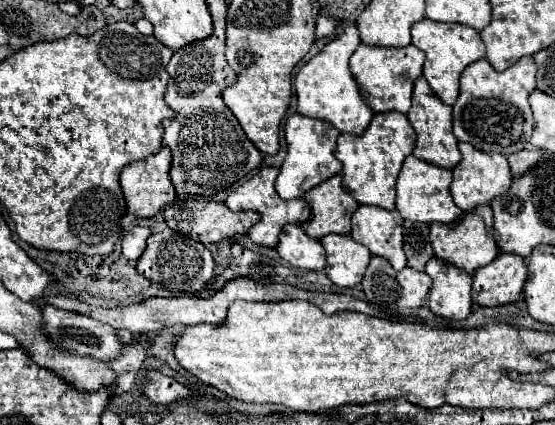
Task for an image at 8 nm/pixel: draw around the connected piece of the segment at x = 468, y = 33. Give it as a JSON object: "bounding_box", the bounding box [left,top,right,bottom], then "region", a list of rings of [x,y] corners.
{"bounding_box":[411,19,485,105],"region":[[[423,19],[411,27],[411,43],[425,53],[423,77],[431,85],[433,93],[447,105],[453,105],[457,101],[461,71],[467,65],[485,57],[485,47],[479,37],[479,31],[457,23],[439,23],[439,21]]]}

